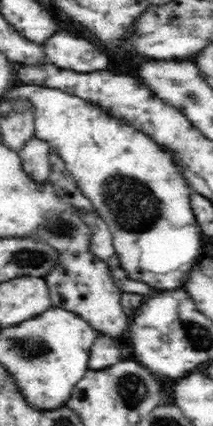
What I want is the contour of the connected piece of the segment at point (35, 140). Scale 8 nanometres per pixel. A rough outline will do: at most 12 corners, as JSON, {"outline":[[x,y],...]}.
{"outline":[[33,134],[18,150],[26,172],[49,177],[54,151]]}

